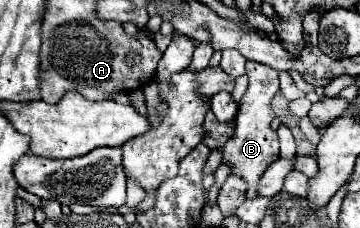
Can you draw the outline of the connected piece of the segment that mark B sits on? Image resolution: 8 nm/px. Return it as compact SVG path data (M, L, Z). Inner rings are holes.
M247 62L245 72L249 76L249 88L245 96L239 102L239 112L237 112L237 126L235 134L231 140L223 146L223 162L229 162L233 166L231 174L241 176L247 184L247 196L257 196L257 180L261 178L261 172L265 172L265 166L269 166L275 158L279 158L279 138L271 130L271 98L279 90L279 72L273 70L271 66L259 64L259 62Z

